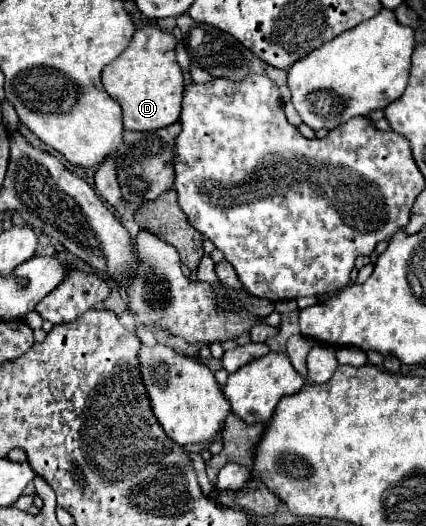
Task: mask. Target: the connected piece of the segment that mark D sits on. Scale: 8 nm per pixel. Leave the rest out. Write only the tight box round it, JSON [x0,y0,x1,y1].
[103,27,185,131]

